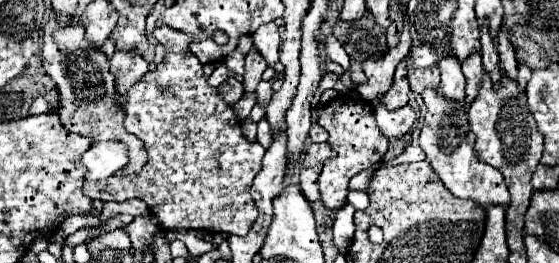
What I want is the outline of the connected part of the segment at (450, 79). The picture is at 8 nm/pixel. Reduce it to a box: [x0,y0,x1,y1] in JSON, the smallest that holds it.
[438,56,464,102]

